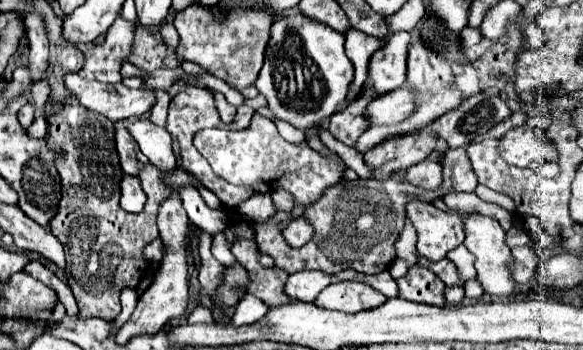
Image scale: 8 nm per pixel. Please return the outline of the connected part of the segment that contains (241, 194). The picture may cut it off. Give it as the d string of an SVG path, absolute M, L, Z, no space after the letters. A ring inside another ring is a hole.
M189 87L187 91L183 91L183 93L179 93L177 97L173 97L173 99L171 99L171 105L169 105L167 131L169 131L171 137L179 143L179 155L181 155L181 163L183 163L183 167L185 167L189 173L193 173L193 175L195 175L195 177L197 177L197 179L199 179L209 191L213 191L213 193L221 199L221 203L227 205L229 209L237 209L239 203L247 201L251 195L255 195L255 191L253 191L253 189L235 187L235 185L223 181L221 177L217 177L217 175L211 171L207 159L195 149L195 145L193 145L193 135L195 135L195 131L199 131L199 129L203 129L203 127L247 129L249 123L251 123L253 113L255 113L255 111L253 111L251 107L239 107L239 109L237 109L237 115L235 115L235 121L229 123L229 125L225 125L225 123L221 121L221 117L219 117L219 111L217 111L215 103L213 103L213 95L211 95L211 91L209 91L209 89L201 89L201 87Z

